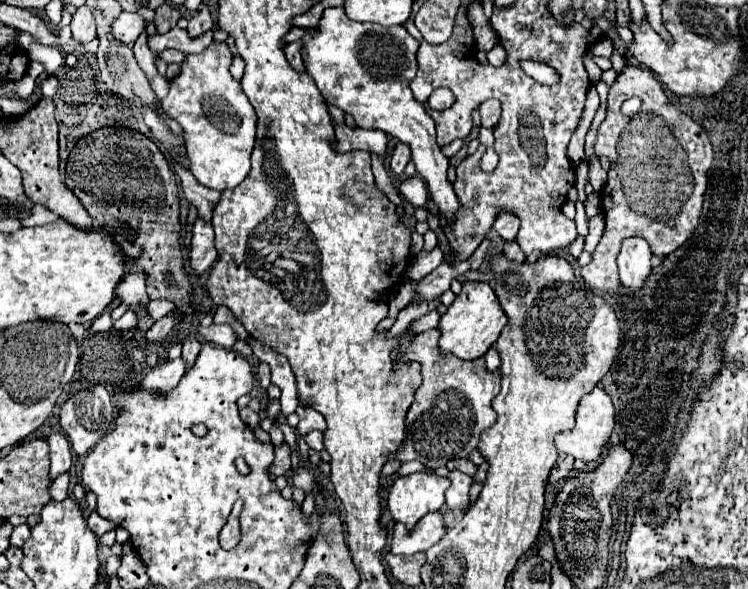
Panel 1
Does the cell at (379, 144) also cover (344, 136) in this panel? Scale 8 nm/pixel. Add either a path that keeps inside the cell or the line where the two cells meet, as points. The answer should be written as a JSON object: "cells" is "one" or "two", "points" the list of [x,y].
{"cells":"one","points":[[363,137]]}

